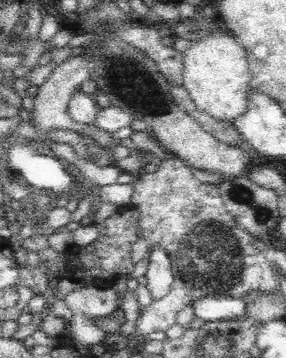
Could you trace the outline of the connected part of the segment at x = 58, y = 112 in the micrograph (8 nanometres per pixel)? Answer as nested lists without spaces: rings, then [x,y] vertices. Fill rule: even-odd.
[[[69,56],[59,66],[57,66],[49,77],[38,87],[38,92],[33,97],[34,107],[31,112],[32,125],[39,133],[47,134],[51,129],[71,129],[79,134],[87,134],[103,148],[110,148],[113,142],[112,134],[103,129],[97,129],[95,125],[87,125],[77,122],[69,113],[68,103],[77,87],[85,81],[91,79],[91,58],[79,56]]]

